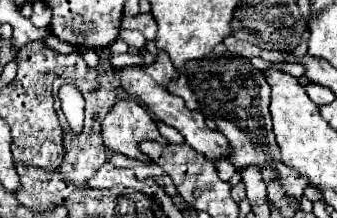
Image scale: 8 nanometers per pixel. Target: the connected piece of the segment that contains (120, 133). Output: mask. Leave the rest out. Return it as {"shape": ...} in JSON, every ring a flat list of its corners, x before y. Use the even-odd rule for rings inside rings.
{"shape":[[131,99,115,101,111,111,101,121,105,147,127,157,135,157,145,161,147,157,139,151,139,143,149,139,157,143,167,143,163,135,159,135,155,121,147,113,143,105]]}

